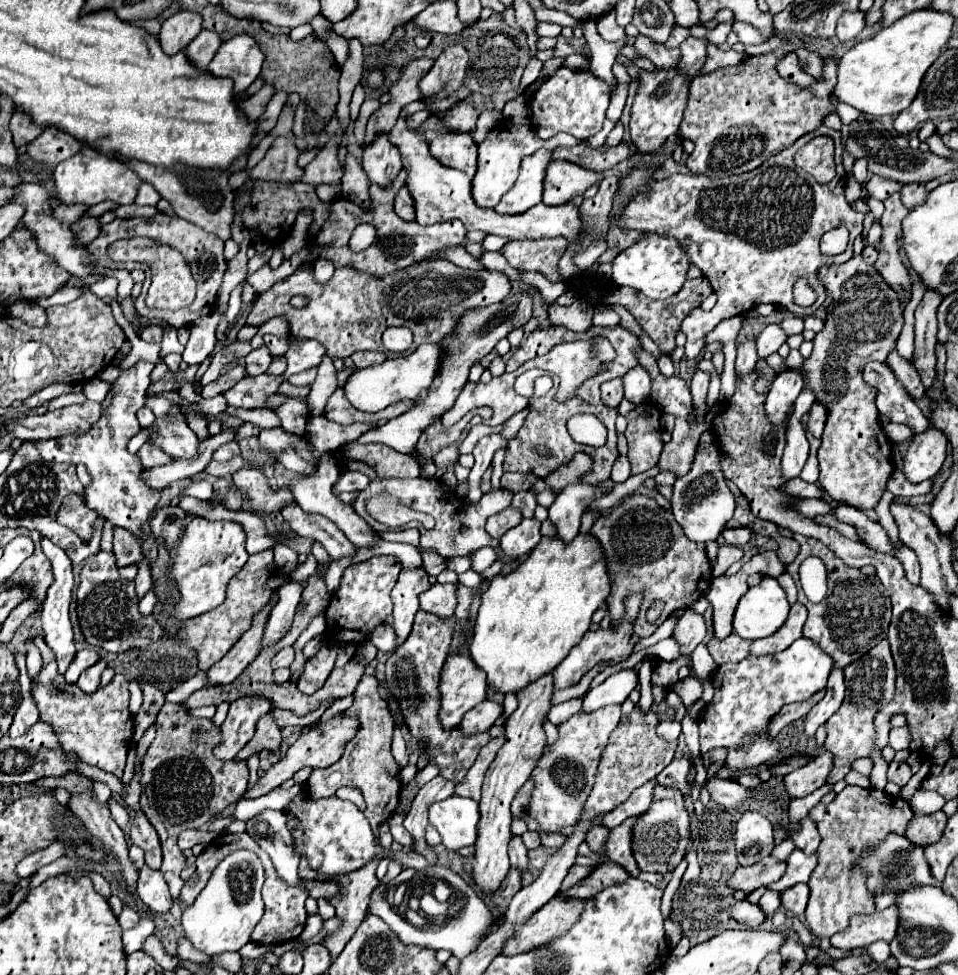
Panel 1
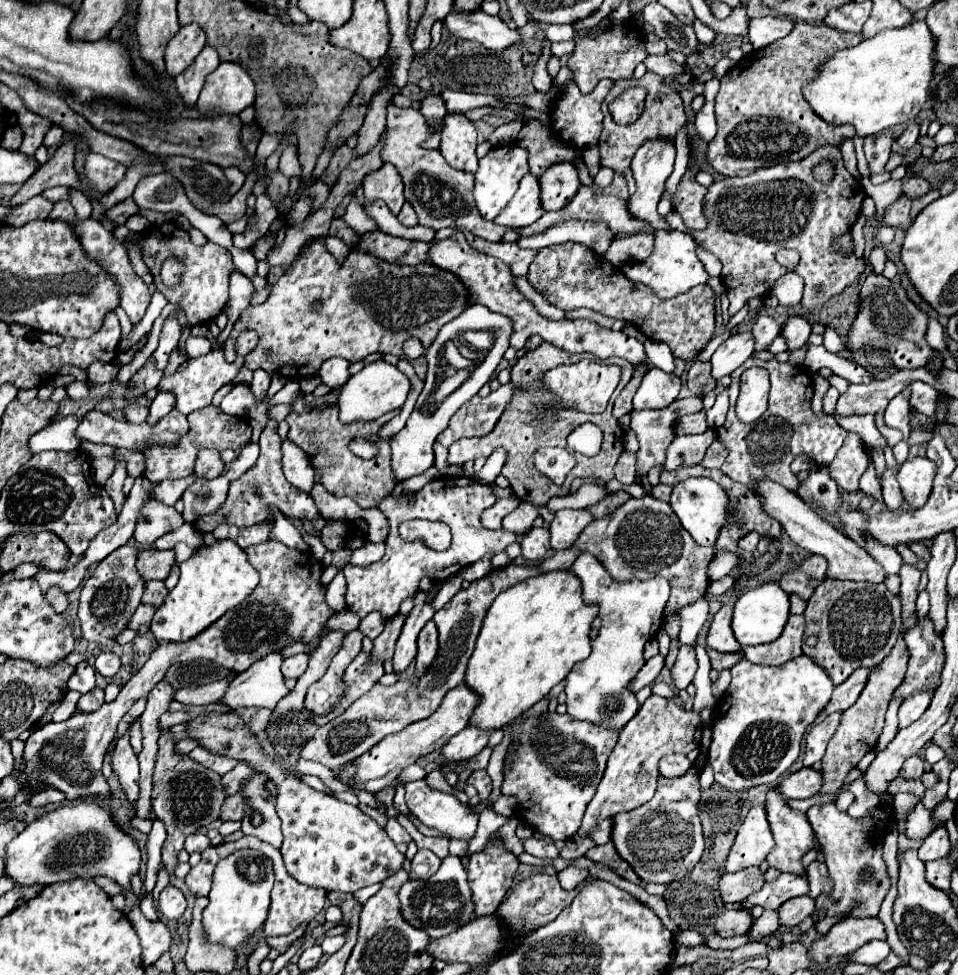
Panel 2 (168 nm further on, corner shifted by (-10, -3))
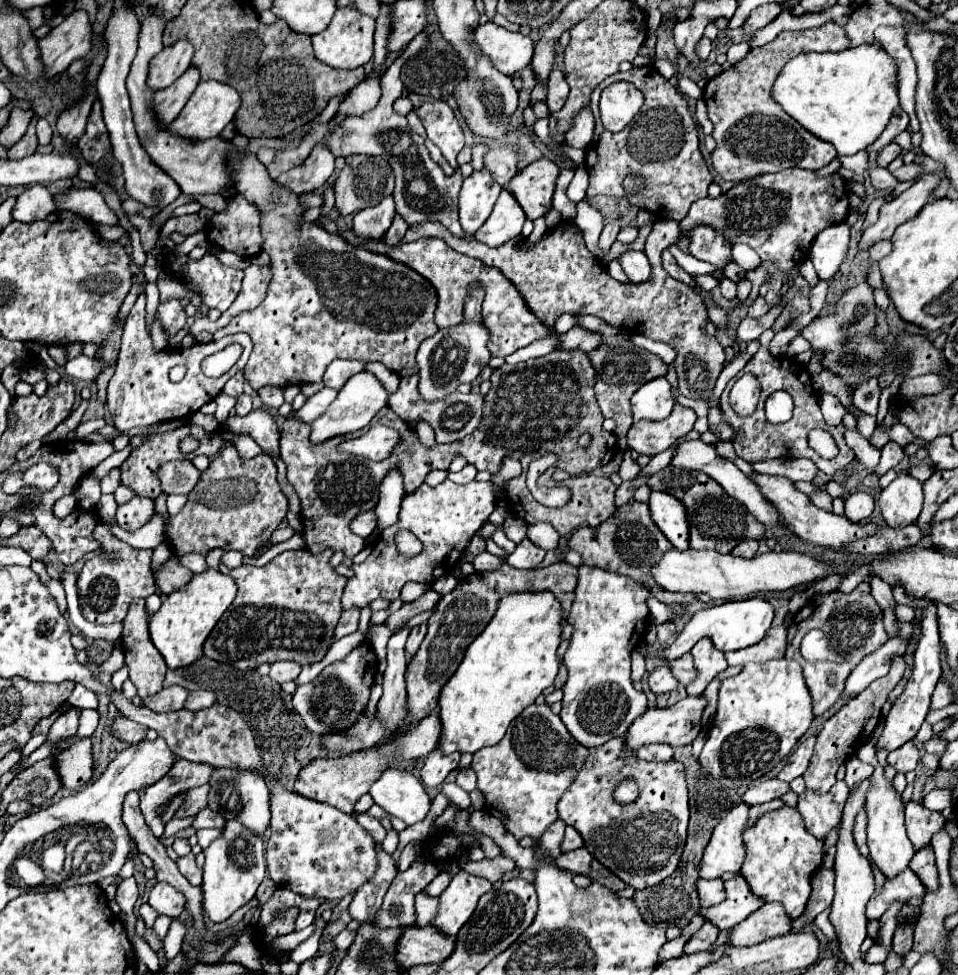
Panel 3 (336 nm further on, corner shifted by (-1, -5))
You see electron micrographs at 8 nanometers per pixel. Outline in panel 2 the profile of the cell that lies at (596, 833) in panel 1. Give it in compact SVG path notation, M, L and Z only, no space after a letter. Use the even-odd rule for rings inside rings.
M576 835L572 837L572 839L568 839L566 841L566 847L560 851L560 857L564 857L564 859L576 859L576 857L582 857L588 849L592 847L592 839L582 839L582 841L576 841Z

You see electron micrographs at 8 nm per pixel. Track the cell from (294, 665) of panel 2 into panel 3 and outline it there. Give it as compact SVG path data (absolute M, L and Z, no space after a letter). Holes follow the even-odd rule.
M275 661L275 663L271 663L269 677L271 677L273 681L277 681L277 683L285 683L285 681L295 681L299 673L301 673L301 665L299 665L299 663Z

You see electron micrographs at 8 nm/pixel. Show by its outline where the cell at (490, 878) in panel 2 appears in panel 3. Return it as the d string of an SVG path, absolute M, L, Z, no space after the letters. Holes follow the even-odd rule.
M465 871L457 873L439 897L439 911L431 919L431 925L443 935L457 935L459 927L463 927L463 923L467 923L475 911L479 897L491 887L493 885L487 879L469 875Z

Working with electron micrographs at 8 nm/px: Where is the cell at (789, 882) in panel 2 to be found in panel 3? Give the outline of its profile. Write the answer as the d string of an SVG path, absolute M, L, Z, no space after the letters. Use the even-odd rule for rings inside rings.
M733 877L725 881L727 899L715 907L701 907L699 915L705 917L705 921L713 923L719 931L731 929L737 923L741 923L747 915L751 915L755 909L763 905L761 899L757 899L743 877Z

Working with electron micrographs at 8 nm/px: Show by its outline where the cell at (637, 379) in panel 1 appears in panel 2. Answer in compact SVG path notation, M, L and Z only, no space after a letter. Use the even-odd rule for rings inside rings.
M652 367L636 395L634 395L634 409L662 409L668 407L680 391L680 379L674 373L664 373L662 369Z

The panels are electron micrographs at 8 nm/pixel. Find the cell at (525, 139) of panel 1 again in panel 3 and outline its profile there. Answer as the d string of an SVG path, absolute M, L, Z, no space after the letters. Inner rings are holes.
M487 169L475 171L463 181L459 193L459 223L467 235L473 235L487 221L499 193L501 185L493 181Z

